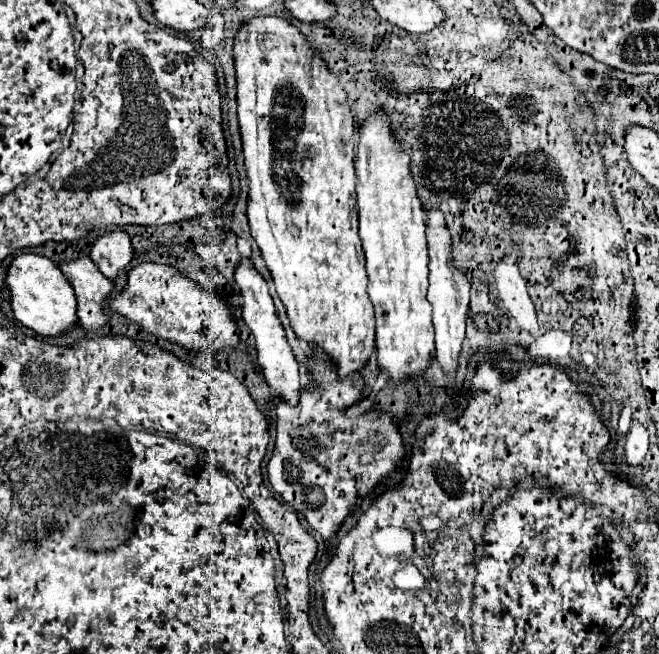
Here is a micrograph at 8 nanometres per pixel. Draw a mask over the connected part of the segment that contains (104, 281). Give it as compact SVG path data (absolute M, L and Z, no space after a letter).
M89 256L63 260L59 262L59 268L75 290L79 322L87 330L95 332L107 322L107 316L103 314L103 300L113 288L111 280L99 272Z

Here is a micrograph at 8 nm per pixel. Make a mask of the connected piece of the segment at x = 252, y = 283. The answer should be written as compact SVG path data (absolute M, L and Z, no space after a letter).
M241 258L235 268L235 284L239 286L241 298L243 298L243 320L251 328L255 340L257 340L257 354L259 364L263 368L265 380L273 394L277 394L277 400L285 400L287 404L297 404L301 396L301 382L299 382L299 364L287 344L285 330L277 318L273 298L269 294L265 278L255 270L249 258Z

